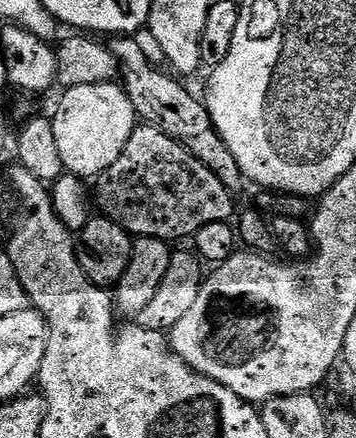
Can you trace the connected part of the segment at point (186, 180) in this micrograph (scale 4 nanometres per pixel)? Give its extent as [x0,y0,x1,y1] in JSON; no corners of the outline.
[94,125,236,243]

